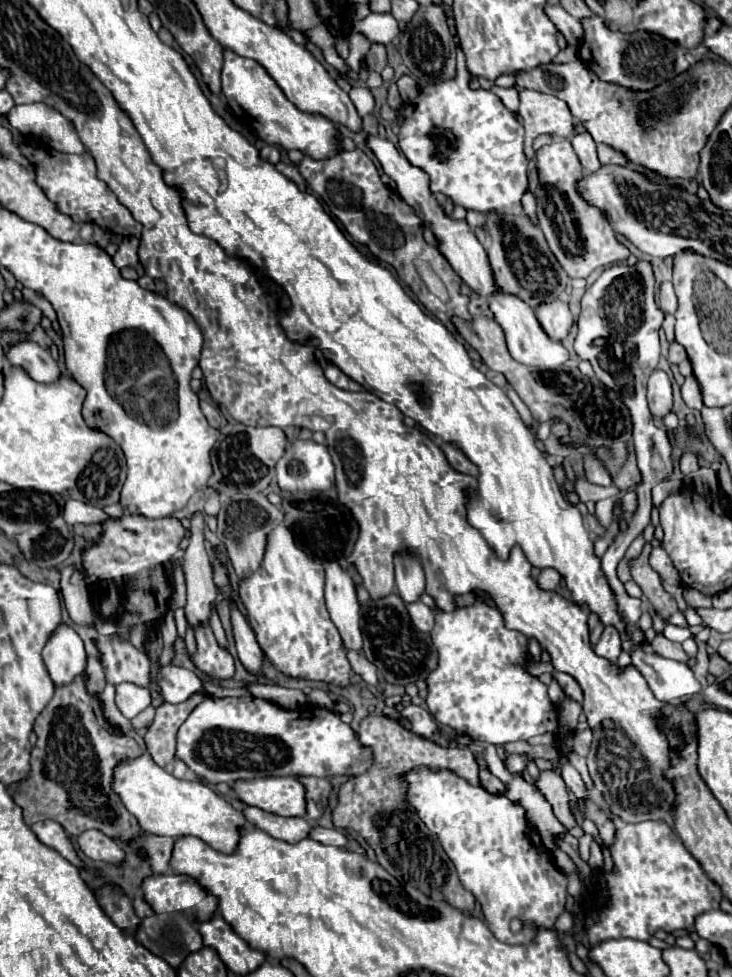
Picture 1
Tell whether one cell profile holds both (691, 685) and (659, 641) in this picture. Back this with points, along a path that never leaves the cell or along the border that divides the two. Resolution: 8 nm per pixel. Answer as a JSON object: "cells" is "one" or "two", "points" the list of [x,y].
{"cells":"two","points":[[650,649],[651,651],[656,652],[656,654],[663,656],[664,658],[677,660],[678,662],[683,662],[684,664],[687,664]]}

